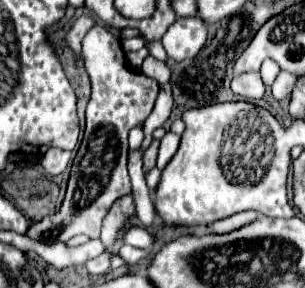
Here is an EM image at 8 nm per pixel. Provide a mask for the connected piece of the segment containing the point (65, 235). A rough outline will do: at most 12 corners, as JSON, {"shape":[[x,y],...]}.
{"shape":[[104,25],[84,37],[86,131],[60,209],[28,237],[100,237],[132,191],[128,131],[158,83],[126,65]]}

